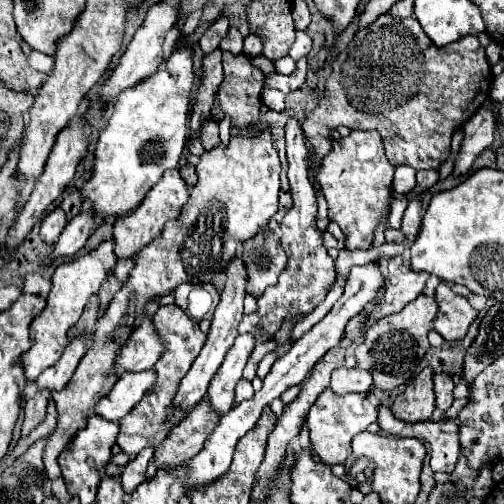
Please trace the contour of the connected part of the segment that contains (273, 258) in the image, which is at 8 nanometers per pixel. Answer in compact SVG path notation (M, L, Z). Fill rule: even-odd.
M264 226L252 240L242 242L244 268L248 272L248 288L246 292L258 298L266 286L276 284L280 272L286 268L286 252L280 246L276 234Z

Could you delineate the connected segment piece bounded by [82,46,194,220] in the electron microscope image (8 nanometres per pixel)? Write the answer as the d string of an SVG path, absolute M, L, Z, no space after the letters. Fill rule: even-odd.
M182 46L154 76L118 96L110 124L94 150L92 178L82 186L82 202L90 202L94 216L102 214L104 220L110 220L132 212L164 172L178 166L188 138L192 82L192 50Z

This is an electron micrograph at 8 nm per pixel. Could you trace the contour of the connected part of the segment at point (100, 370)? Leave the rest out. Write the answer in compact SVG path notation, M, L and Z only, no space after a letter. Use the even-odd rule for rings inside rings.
M122 286L122 290L120 290L120 292L114 296L114 300L110 302L108 312L98 320L94 344L92 344L92 348L88 350L88 354L80 360L80 364L78 364L78 368L76 368L72 380L70 380L62 390L52 392L52 400L56 402L56 410L58 410L58 426L56 426L56 430L52 432L52 436L48 438L48 444L46 444L46 448L44 448L44 466L46 466L46 474L48 474L50 480L56 480L56 478L62 476L62 474L60 474L60 466L58 466L58 462L56 462L56 460L58 460L58 454L62 452L62 448L72 440L72 436L74 436L80 428L86 426L86 420L88 420L88 416L92 414L92 408L96 406L96 402L98 402L100 398L104 398L104 396L110 392L110 388L114 386L114 382L116 382L116 378L114 378L114 374L112 374L112 364L114 364L114 360L116 360L116 356L118 356L118 352L120 352L120 344L112 340L112 332L120 326L120 322L122 322L120 318L126 314L126 300L128 300L128 298L126 298L124 286Z

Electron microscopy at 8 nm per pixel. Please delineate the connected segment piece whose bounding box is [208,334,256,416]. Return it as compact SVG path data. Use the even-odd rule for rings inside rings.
M240 334L234 346L228 350L216 376L210 380L208 398L210 408L216 416L224 416L224 412L230 412L230 408L234 406L234 386L242 378L242 370L254 346L256 342L252 334Z

